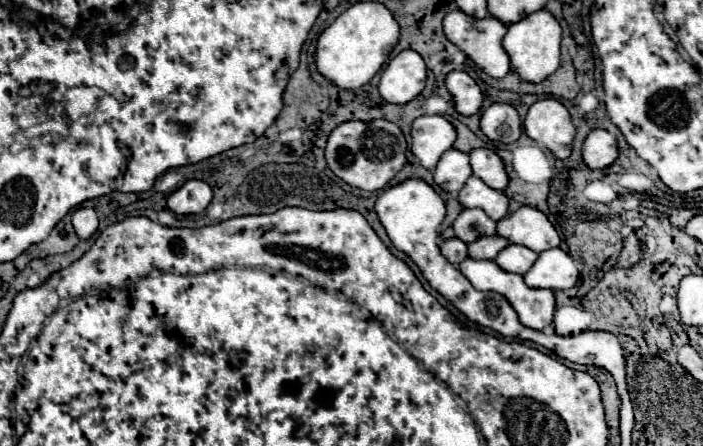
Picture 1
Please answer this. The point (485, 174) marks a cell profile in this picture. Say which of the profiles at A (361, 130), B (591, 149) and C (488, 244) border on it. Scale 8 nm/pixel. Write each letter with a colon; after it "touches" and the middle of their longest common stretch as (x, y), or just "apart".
A: apart
B: apart
C: apart

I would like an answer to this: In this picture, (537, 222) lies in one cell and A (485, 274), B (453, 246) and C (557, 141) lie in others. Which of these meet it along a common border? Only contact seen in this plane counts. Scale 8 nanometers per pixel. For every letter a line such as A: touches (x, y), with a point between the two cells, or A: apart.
A: apart
B: apart
C: apart

